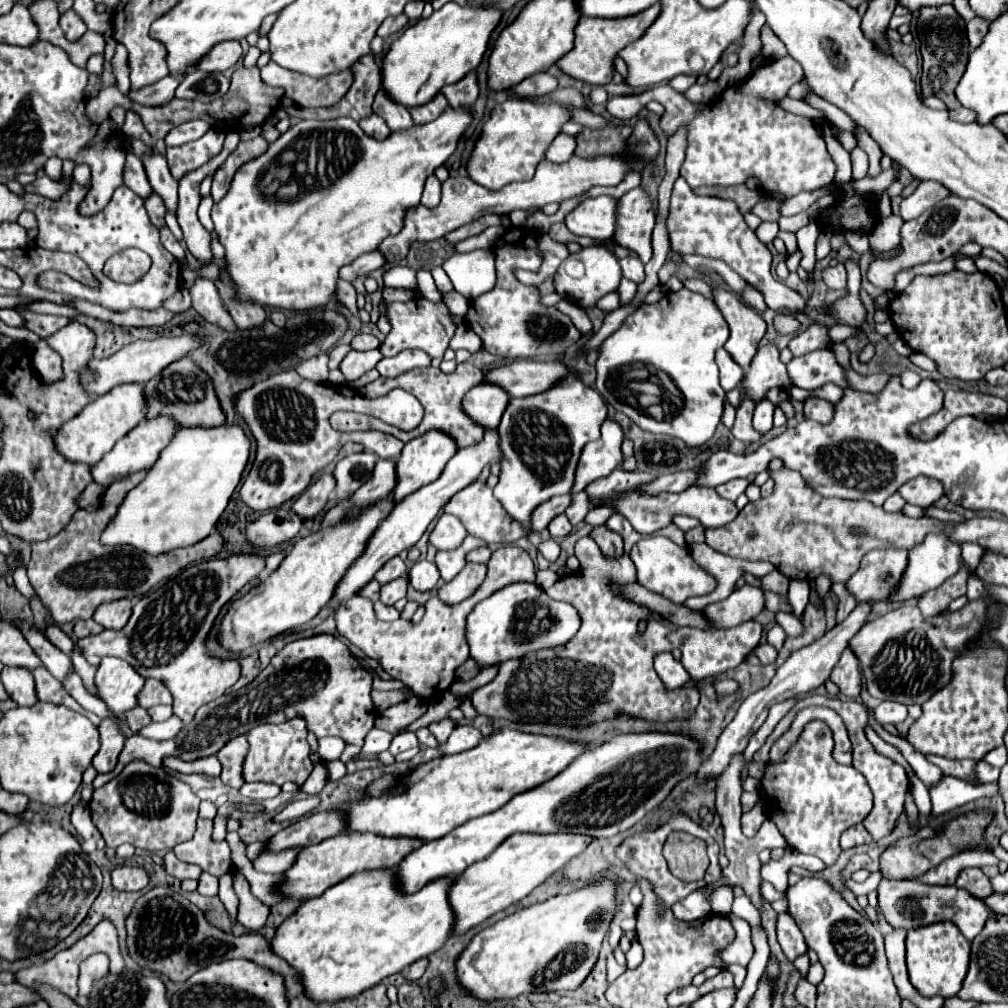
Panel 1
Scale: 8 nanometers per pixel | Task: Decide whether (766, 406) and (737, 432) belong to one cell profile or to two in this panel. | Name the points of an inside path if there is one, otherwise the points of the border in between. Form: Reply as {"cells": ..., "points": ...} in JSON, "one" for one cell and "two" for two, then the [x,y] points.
{"cells":"two","points":[[755,403],[755,408],[753,411],[753,425],[754,428],[763,435]]}

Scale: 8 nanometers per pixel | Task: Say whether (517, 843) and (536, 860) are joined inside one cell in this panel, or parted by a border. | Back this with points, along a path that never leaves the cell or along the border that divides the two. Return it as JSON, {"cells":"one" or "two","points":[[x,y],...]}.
{"cells":"one","points":[[524,851]]}

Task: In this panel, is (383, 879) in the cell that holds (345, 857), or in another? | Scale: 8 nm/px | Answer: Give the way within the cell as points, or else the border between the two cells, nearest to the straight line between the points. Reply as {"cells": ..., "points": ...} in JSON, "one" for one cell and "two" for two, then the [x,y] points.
{"cells":"two","points":[[305,901],[322,896],[328,888],[343,882],[354,874],[399,866]]}

